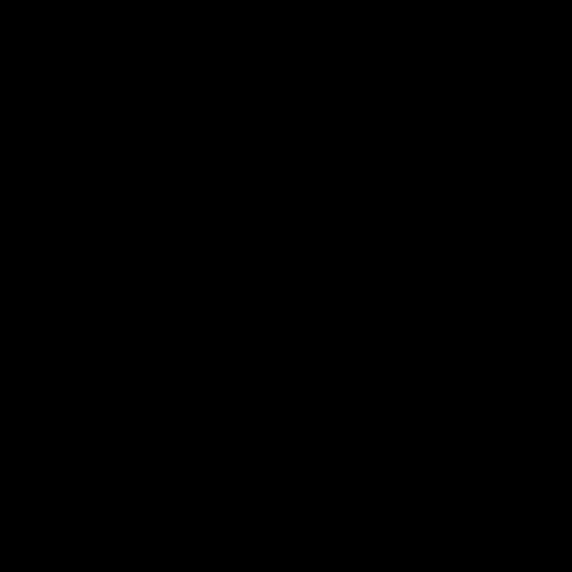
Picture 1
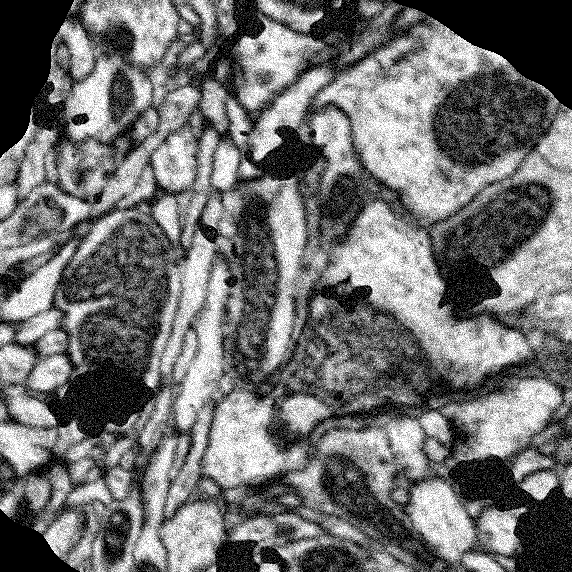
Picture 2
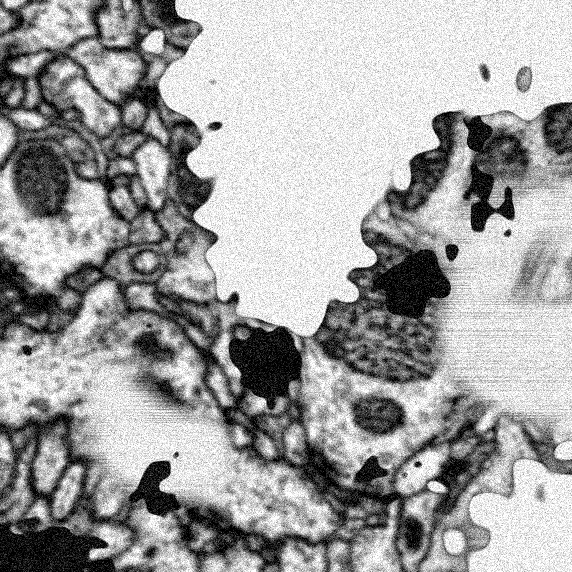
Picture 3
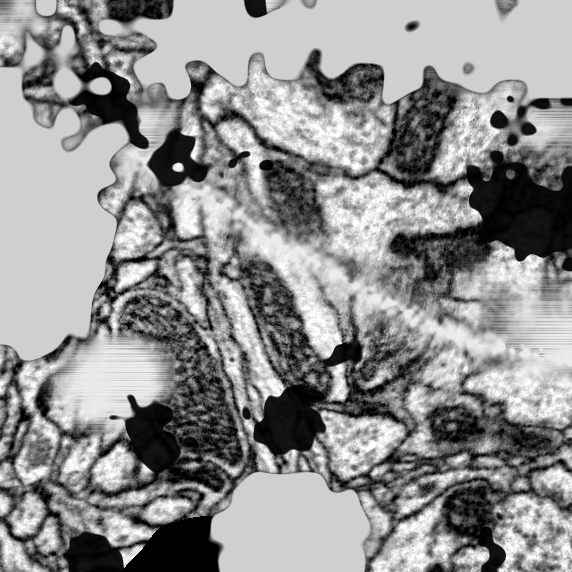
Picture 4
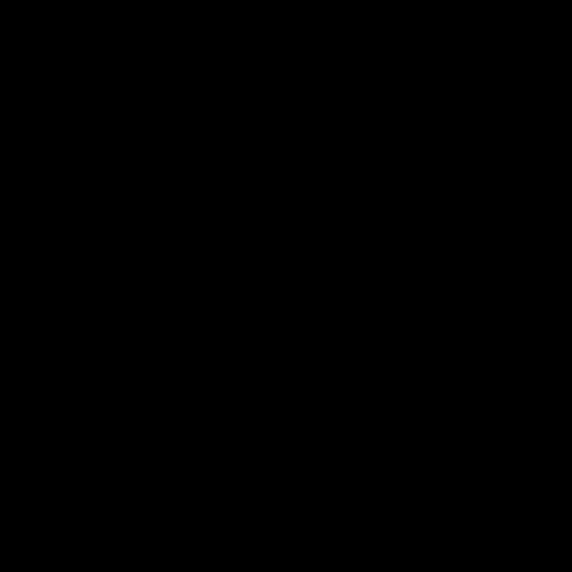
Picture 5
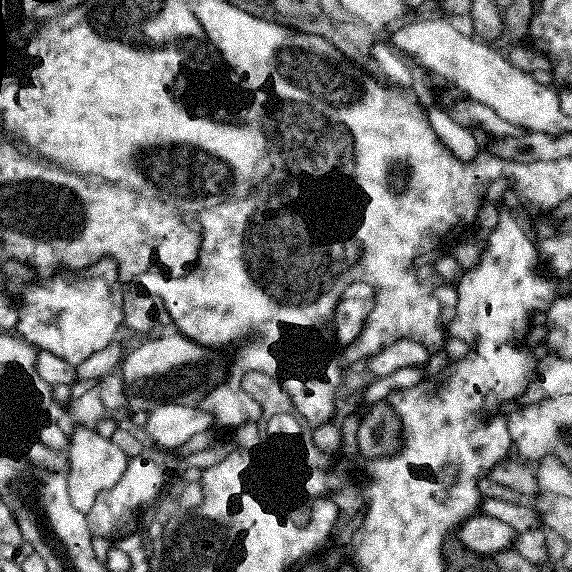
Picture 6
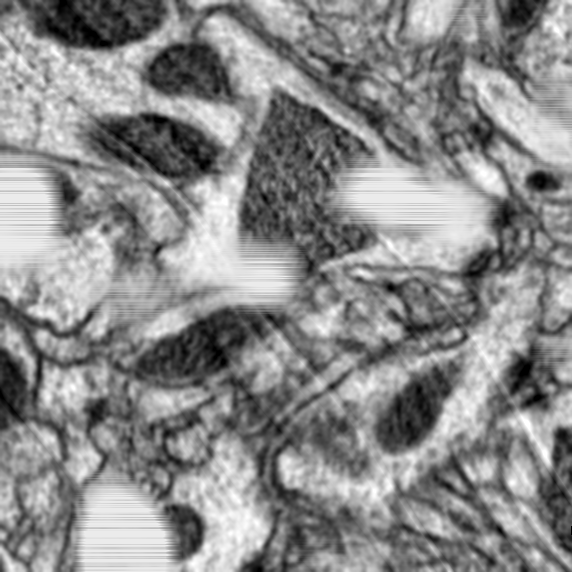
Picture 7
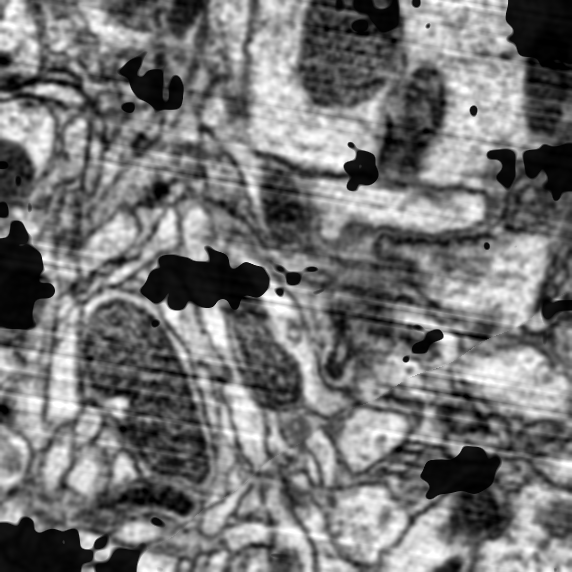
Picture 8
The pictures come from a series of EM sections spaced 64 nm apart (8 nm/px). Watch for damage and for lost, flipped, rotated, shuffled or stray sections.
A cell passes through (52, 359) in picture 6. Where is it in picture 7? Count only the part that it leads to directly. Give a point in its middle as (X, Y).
(64, 348)

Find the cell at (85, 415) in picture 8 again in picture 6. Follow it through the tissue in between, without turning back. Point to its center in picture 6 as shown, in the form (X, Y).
(522, 517)

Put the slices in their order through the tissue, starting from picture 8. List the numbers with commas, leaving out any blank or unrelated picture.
8, 4, 2, 7, 3, 6

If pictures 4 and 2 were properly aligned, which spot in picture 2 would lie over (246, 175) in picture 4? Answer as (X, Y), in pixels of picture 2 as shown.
(317, 175)

